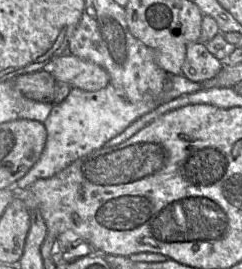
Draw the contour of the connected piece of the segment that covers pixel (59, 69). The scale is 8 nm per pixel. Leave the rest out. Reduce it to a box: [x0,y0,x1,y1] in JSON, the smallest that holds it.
[43,53,110,91]

